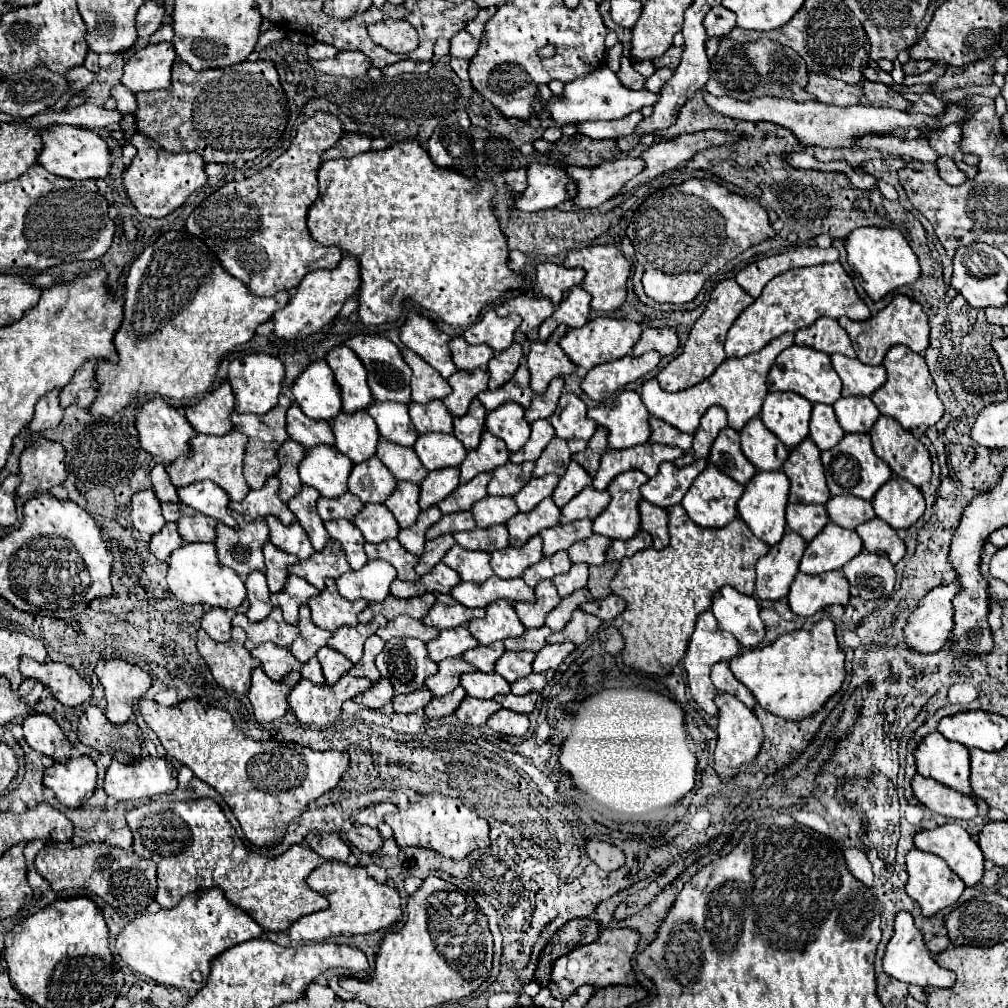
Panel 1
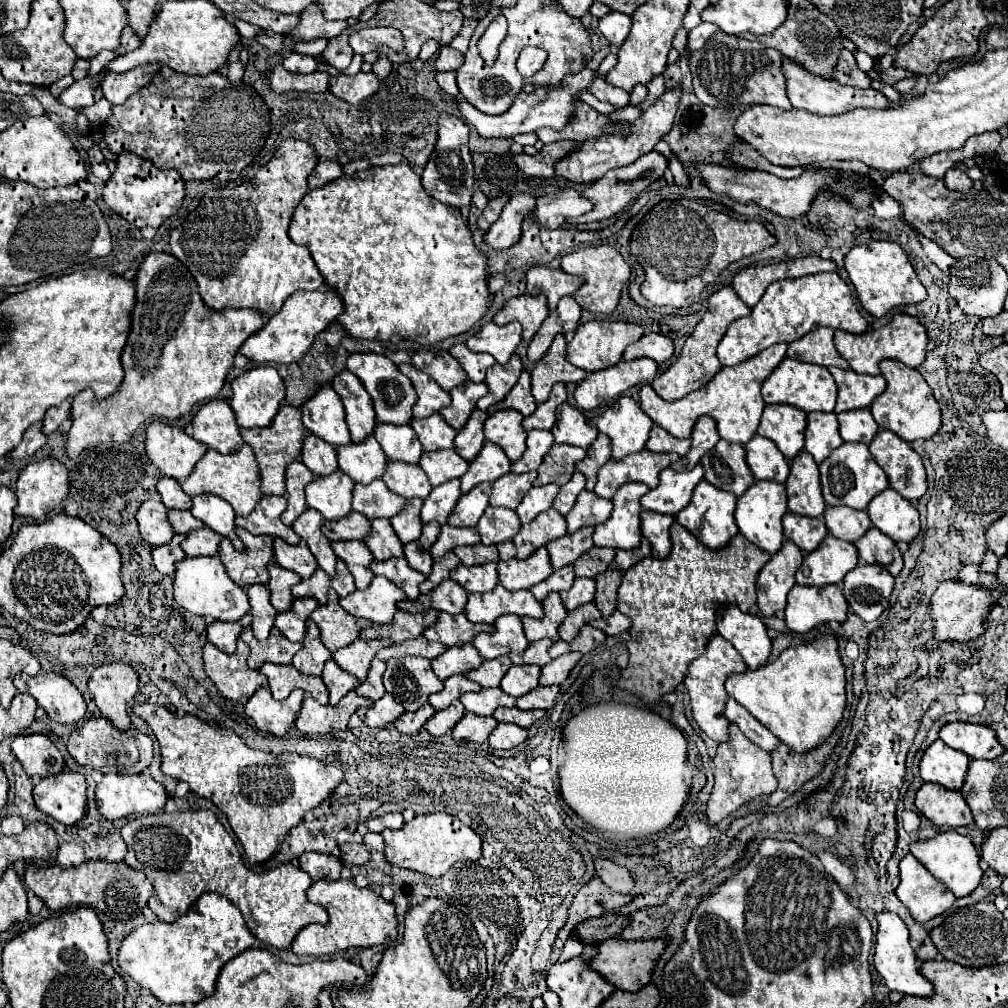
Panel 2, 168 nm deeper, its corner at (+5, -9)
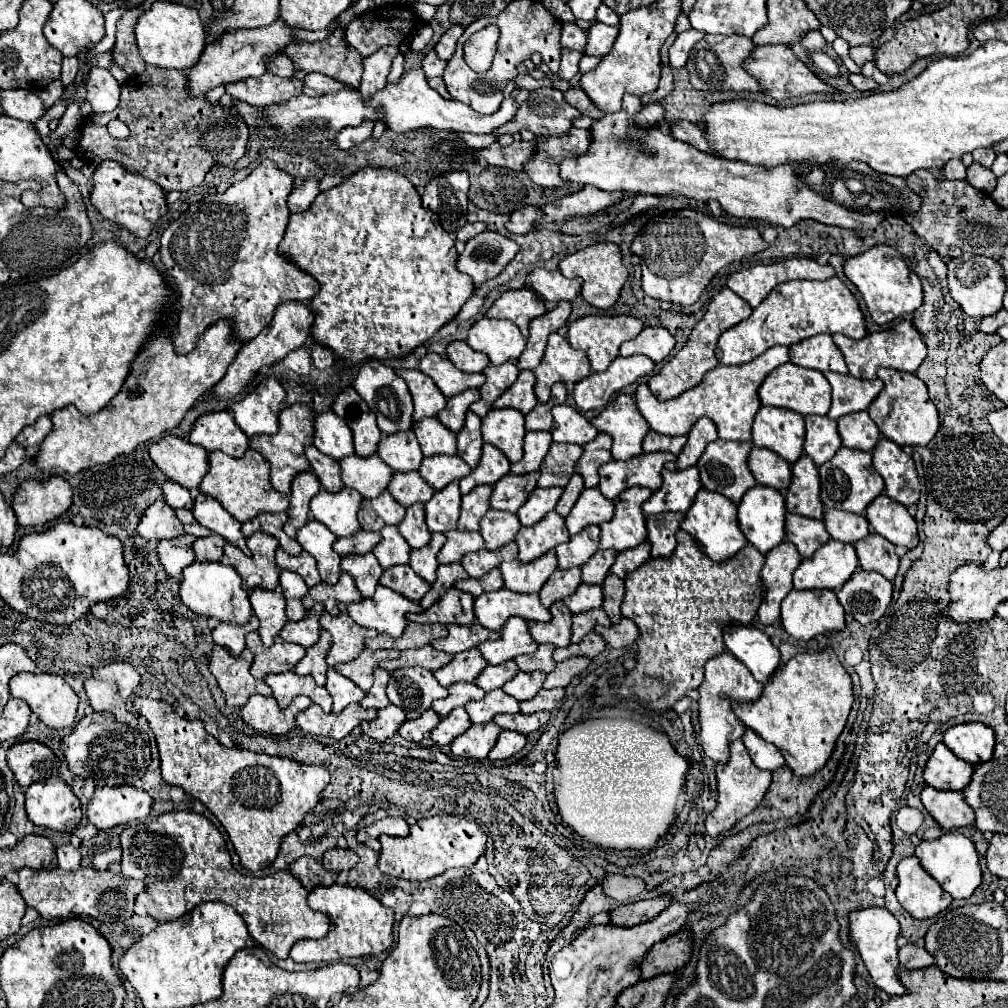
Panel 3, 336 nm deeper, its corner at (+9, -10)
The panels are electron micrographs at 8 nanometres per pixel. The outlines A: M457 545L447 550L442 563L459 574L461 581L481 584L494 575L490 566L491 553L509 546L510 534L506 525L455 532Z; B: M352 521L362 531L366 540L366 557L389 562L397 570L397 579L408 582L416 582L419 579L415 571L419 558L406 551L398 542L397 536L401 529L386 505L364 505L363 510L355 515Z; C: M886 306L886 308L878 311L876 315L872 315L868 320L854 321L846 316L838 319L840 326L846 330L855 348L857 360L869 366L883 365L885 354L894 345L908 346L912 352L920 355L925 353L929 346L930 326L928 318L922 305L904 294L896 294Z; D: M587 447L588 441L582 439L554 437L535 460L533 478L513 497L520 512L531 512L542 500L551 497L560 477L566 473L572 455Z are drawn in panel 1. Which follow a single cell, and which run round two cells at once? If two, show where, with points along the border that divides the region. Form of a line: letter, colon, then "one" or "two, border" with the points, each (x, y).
A: two, border (457, 545), (470, 550), (484, 550), (490, 553)
B: two, border (396, 539), (391, 538), (377, 543), (366, 543)
C: one
D: two, border (533, 477), (539, 477), (547, 473), (555, 473), (559, 477)

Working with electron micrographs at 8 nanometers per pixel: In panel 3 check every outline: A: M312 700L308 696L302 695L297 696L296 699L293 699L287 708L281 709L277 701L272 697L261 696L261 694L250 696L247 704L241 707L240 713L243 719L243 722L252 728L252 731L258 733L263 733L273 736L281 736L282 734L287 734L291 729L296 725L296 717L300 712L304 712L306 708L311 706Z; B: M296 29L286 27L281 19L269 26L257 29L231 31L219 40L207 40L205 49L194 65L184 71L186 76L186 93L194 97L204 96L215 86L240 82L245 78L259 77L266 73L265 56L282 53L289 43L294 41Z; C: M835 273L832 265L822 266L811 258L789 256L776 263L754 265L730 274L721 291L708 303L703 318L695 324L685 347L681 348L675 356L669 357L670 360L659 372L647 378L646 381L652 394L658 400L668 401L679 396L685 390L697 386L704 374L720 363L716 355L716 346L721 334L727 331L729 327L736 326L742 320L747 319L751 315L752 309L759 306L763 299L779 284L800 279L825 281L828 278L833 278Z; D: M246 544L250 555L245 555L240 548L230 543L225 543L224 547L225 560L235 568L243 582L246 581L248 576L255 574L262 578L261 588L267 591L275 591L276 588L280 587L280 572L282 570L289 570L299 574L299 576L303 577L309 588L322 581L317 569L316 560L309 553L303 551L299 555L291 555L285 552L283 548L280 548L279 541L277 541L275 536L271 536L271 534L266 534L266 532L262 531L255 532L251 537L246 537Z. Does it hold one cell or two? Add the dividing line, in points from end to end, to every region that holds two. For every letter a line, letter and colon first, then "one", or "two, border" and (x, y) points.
A: one
B: one
C: two, border (724, 286), (732, 289), (742, 297), (751, 309)
D: two, border (279, 547), (275, 551), (275, 563), (282, 569)

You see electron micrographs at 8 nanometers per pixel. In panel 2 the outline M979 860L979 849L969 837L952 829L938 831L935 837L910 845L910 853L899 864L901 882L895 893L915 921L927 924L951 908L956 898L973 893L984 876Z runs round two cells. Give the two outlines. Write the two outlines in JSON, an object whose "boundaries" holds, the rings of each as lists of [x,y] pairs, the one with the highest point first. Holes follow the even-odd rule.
{"boundaries":[[[[955,830],[938,831],[935,837],[917,840],[910,845],[910,853],[931,871],[932,875],[942,881],[955,898],[966,897],[973,893],[974,889],[980,884],[984,872],[979,866],[980,852],[978,847],[974,846],[969,837],[960,835]]],[[[908,853],[901,859],[899,867],[901,882],[895,889],[895,893],[918,923],[927,924],[929,920],[941,915],[955,903],[955,894],[942,881],[936,879],[931,871],[925,868],[912,853]]]]}

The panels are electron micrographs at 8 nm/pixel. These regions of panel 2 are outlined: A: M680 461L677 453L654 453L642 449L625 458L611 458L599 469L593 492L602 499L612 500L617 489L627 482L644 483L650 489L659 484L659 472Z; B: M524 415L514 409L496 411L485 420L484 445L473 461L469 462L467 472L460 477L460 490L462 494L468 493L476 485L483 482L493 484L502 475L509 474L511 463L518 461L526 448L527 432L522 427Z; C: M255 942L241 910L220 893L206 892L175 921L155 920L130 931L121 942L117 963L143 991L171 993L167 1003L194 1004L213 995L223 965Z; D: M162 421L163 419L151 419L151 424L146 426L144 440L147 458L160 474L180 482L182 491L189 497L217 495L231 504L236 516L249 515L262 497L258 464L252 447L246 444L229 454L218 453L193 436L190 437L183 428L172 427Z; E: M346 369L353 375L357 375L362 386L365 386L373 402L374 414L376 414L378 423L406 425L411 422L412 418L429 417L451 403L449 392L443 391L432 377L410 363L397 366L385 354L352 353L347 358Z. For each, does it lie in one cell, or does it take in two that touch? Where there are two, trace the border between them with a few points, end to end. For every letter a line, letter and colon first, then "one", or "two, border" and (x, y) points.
A: one
B: two, border (486, 440), (491, 440), (498, 444), (512, 461)
C: one
D: two, border (207, 448), (189, 474), (180, 482)
E: two, border (398, 366), (409, 379), (416, 394), (411, 408), (413, 417)

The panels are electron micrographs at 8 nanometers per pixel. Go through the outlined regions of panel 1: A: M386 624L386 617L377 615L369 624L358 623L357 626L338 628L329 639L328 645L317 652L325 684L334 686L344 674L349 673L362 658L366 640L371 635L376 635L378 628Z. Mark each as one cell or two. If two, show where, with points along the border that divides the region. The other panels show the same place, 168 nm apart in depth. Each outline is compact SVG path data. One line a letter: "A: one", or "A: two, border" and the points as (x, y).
A: two, border (327, 646), (345, 655), (354, 663)

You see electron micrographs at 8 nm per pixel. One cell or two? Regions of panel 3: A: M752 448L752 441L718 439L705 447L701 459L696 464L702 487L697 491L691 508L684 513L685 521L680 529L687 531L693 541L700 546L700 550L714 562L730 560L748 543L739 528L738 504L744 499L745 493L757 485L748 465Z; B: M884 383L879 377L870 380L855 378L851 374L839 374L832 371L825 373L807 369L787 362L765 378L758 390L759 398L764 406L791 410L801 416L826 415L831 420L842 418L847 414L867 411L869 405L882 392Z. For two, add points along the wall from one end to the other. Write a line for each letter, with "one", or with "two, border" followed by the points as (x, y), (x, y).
A: two, border (701, 487), (716, 491), (737, 505)
B: two, border (824, 373), (824, 377), (831, 388), (830, 405), (826, 414)

